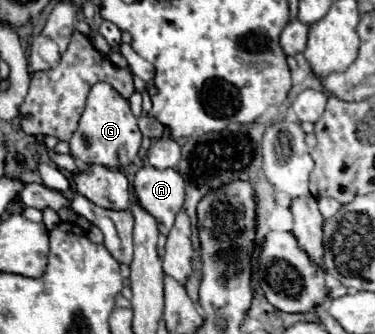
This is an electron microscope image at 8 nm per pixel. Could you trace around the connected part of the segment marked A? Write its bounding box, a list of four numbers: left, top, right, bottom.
[133,166,185,236]

